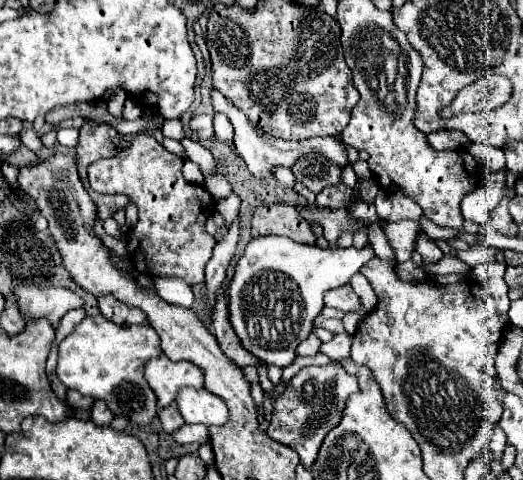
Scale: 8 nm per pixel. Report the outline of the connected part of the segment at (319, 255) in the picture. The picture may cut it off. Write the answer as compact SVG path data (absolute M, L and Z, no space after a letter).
M282 236L252 238L246 244L244 254L236 264L236 268L234 268L236 272L230 282L230 316L238 318L238 320L230 320L230 322L236 330L242 346L268 366L270 364L280 366L280 368L288 366L296 358L296 354L294 354L296 346L308 338L314 318L322 312L324 294L332 288L348 284L350 278L362 266L366 266L374 256L376 254L374 254L372 246L368 246L368 244L364 248L332 246L332 248L324 250L318 246L298 244L298 242L292 242L290 238L282 238Z

